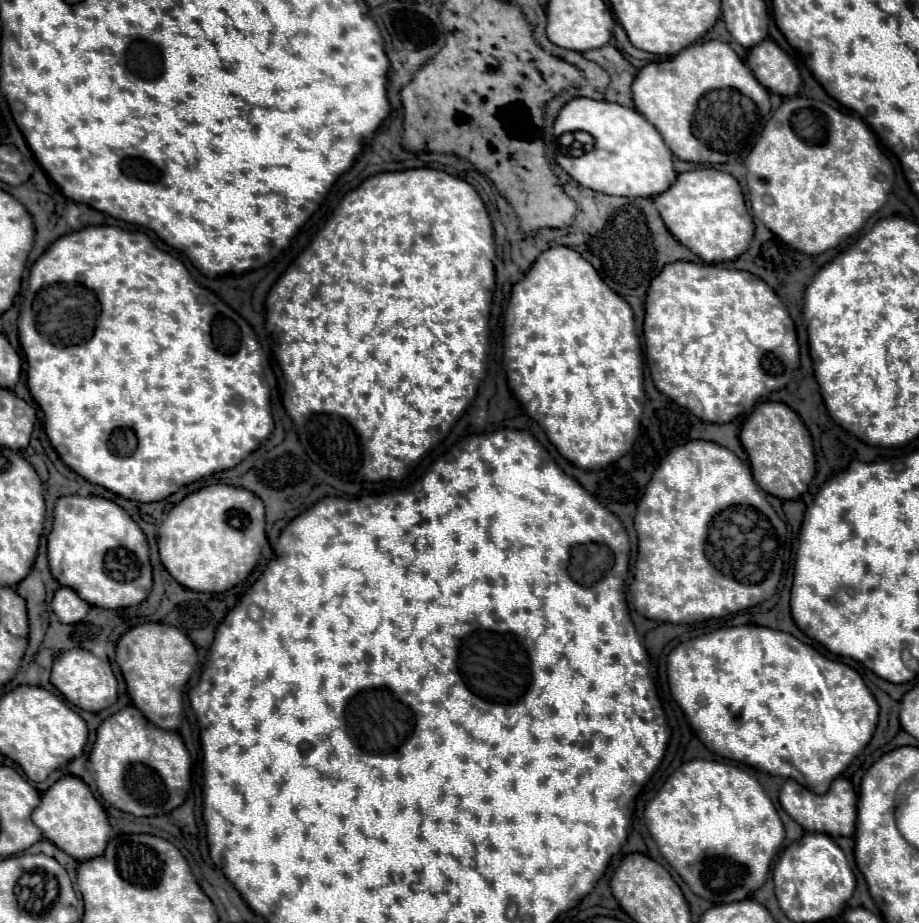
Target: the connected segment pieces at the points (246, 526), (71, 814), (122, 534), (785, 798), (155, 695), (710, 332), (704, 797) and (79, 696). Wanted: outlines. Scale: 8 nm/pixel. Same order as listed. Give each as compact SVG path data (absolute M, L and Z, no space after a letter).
M208 485L190 493L172 507L158 527L162 565L182 587L200 593L222 593L242 583L260 559L262 539L266 539L262 501L254 493L232 485Z
M62 777L58 779L44 795L40 805L34 809L34 825L42 831L46 839L50 839L58 849L72 855L76 861L86 861L92 857L100 857L106 849L108 837L110 837L110 823L102 809L102 805L96 801L88 785L74 777Z
M60 497L54 509L54 523L48 535L48 563L52 575L60 585L70 587L90 605L102 609L122 609L140 605L152 589L152 567L148 557L148 543L142 529L116 503L102 497Z
M844 777L834 779L830 791L824 793L824 795L816 795L816 793L808 791L800 783L796 783L794 779L788 779L784 783L782 791L780 791L780 803L782 803L784 811L796 823L800 823L810 833L826 833L830 837L852 837L854 835L854 829L856 829L856 799L858 797L856 797L852 783Z
M144 623L126 631L116 645L116 663L122 669L134 707L156 727L176 731L180 727L182 691L188 683L198 653L194 643L176 627L166 623Z
M690 261L668 263L660 271L660 275L652 279L644 305L646 305L646 317L644 317L643 323L644 347L646 347L646 361L650 367L650 375L652 375L656 389L660 393L664 393L668 399L672 399L676 405L688 409L692 415L696 415L698 419L702 419L706 423L730 423L738 415L750 413L752 407L758 403L758 399L766 397L772 391L782 389L790 381L790 377L798 365L796 329L794 329L792 317L786 311L786 305L778 299L778 295L772 291L772 287L766 285L766 281L762 281L760 277L756 277L748 271L738 271L738 269L728 269L728 267L720 267L720 265L708 265L708 263L690 263Z
M694 759L682 765L646 803L644 819L670 867L684 879L694 895L710 903L734 903L752 897L752 893L764 885L772 859L784 841L784 825L757 778L722 761Z
M68 649L52 665L50 683L78 709L98 713L116 703L116 677L108 661L98 659L86 649Z

